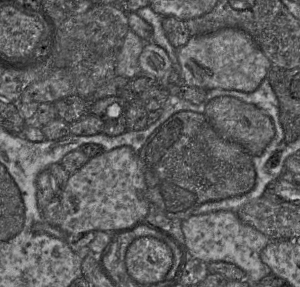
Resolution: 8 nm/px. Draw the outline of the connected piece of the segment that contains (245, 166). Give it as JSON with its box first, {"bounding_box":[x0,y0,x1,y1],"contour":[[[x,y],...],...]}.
{"bounding_box":[138,111,256,221],"contour":[[[180,111],[159,126],[138,152],[144,175],[147,200],[170,219],[184,221],[202,204],[241,196],[251,191],[256,183],[252,156],[239,144],[219,136],[204,114]]]}

